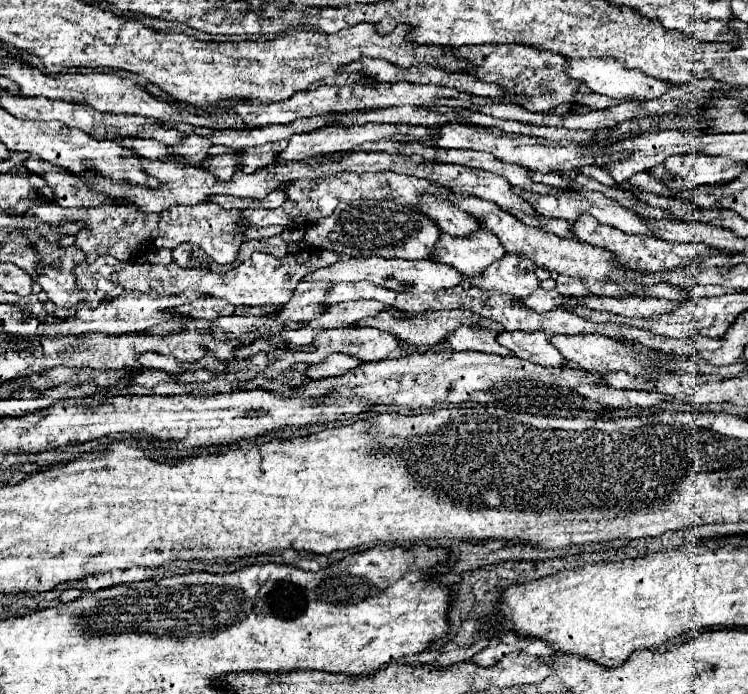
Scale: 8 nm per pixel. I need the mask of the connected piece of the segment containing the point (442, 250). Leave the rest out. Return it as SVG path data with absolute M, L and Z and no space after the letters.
M480 230L476 236L464 240L444 236L444 240L436 244L436 262L450 264L466 276L482 276L492 262L504 256L504 246L488 230Z

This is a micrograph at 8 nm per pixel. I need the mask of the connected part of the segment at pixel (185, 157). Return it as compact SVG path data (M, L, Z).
M188 134L186 138L182 138L180 144L168 146L168 152L176 154L180 158L180 162L184 162L184 164L198 166L202 160L206 160L210 146L212 144L206 138L200 138L196 134Z

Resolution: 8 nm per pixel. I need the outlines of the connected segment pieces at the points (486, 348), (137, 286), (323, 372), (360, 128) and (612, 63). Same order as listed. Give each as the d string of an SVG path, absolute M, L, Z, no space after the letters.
M460 326L456 332L446 336L452 350L474 350L484 354L498 354L498 356L512 356L508 348L498 342L498 332L488 328L474 328L474 326Z
M304 248L298 254L286 254L284 258L276 258L264 252L254 252L240 266L230 268L226 272L214 274L202 268L180 268L176 264L170 266L152 266L152 264L136 264L136 262L120 262L112 256L100 256L92 264L82 262L76 268L76 286L86 292L82 304L98 306L104 300L116 298L122 292L162 292L162 294L182 294L184 290L198 290L208 296L224 298L234 306L282 306L292 296L292 288L308 274L318 270L320 266L328 266L340 260L338 254L320 250L320 248Z
M330 354L326 360L320 364L314 364L308 368L306 376L320 380L320 378L330 378L330 376L340 376L352 368L358 366L358 360L350 354Z
M332 124L332 126L324 126L312 132L302 132L302 134L294 134L286 146L284 152L278 154L278 160L306 160L312 158L316 154L330 154L330 152L340 152L340 150L356 150L356 146L360 146L362 142L376 142L380 138L388 138L388 140L400 140L400 136L428 136L428 128L424 126L410 126L410 124L356 124L356 126L340 126L340 124Z
M608 58L608 60L570 60L568 76L582 80L590 90L594 90L598 94L604 94L604 96L610 96L616 100L622 100L622 98L652 100L652 98L660 98L670 88L668 82L644 76L636 70L628 70L618 60L612 60L612 58Z

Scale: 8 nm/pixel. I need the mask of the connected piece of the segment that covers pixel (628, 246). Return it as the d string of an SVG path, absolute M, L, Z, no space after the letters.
M580 216L580 220L574 222L572 230L574 230L576 240L586 242L594 248L604 248L604 250L616 252L618 260L624 260L624 264L634 264L634 268L648 270L648 272L674 270L678 266L692 264L692 260L696 260L696 256L704 256L704 252L708 252L708 248L704 244L672 244L672 242L652 238L652 236L628 236L628 234L620 232L618 228L608 228L604 224L598 224L596 220L592 220L592 216Z

